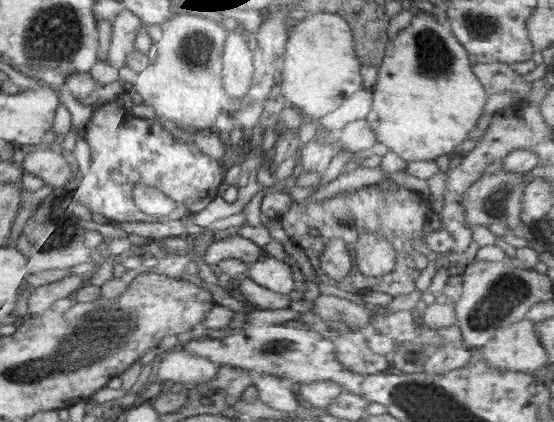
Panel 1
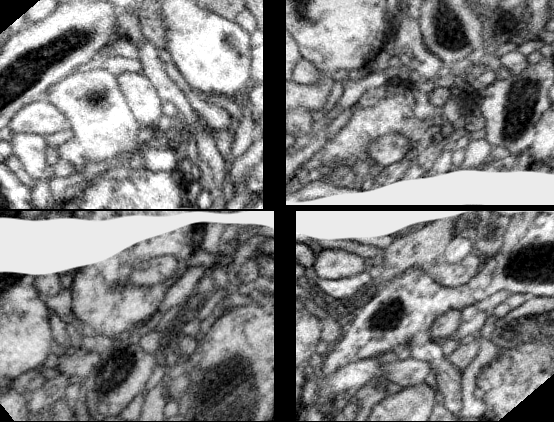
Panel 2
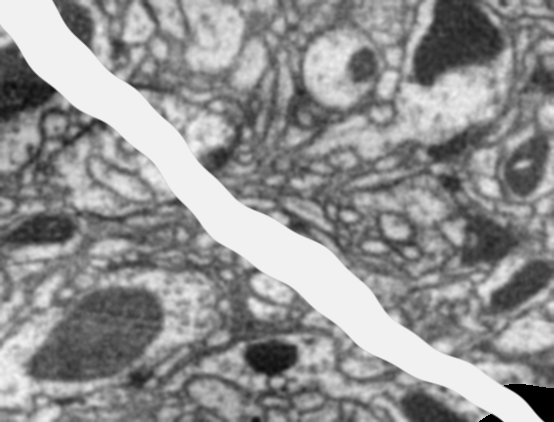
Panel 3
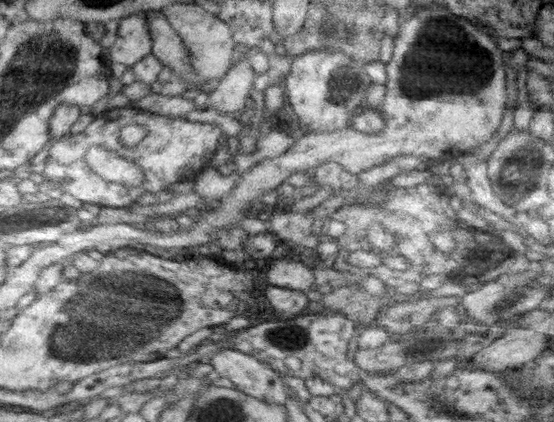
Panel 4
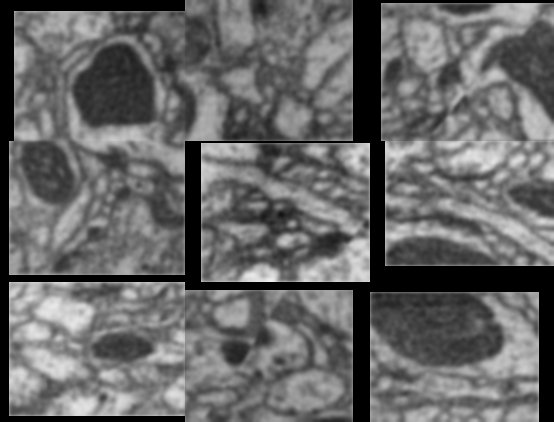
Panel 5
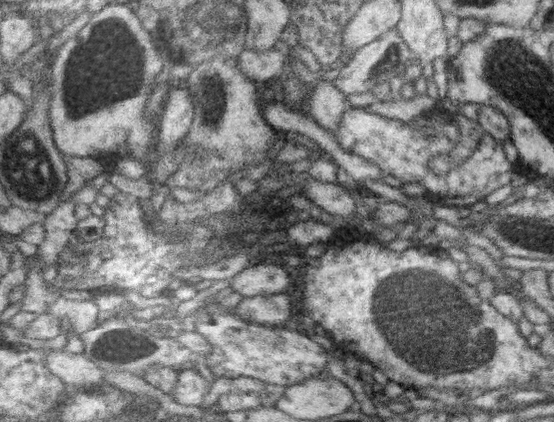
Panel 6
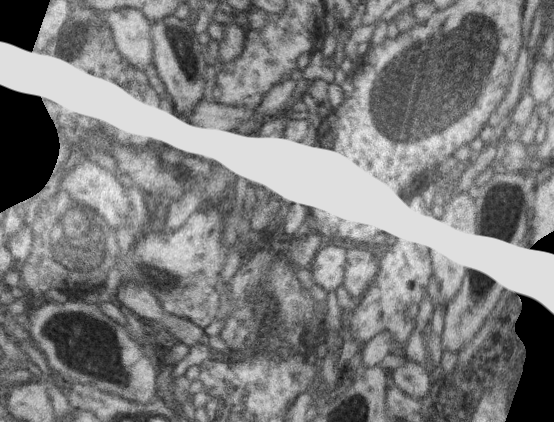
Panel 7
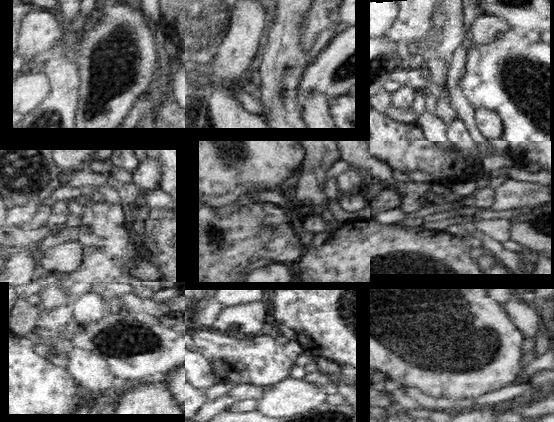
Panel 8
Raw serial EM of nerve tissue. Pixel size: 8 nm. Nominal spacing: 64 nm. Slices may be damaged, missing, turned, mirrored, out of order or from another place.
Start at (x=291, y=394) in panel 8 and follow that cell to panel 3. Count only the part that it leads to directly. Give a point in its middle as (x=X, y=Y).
(x=239, y=411)

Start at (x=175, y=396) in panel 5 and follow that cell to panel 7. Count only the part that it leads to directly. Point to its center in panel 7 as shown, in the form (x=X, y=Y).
(x=413, y=378)

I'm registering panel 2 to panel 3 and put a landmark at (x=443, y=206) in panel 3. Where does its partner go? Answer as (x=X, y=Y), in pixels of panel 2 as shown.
(x=407, y=105)

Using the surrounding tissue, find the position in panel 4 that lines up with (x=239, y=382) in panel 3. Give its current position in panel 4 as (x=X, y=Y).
(x=259, y=358)

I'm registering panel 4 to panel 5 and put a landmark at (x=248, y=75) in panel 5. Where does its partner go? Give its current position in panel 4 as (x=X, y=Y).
(x=275, y=61)

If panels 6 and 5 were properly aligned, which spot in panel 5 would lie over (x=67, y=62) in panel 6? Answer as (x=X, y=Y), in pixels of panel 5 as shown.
(x=76, y=85)

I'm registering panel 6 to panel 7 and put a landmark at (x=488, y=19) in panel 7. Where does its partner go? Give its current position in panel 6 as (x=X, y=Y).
(x=492, y=350)

